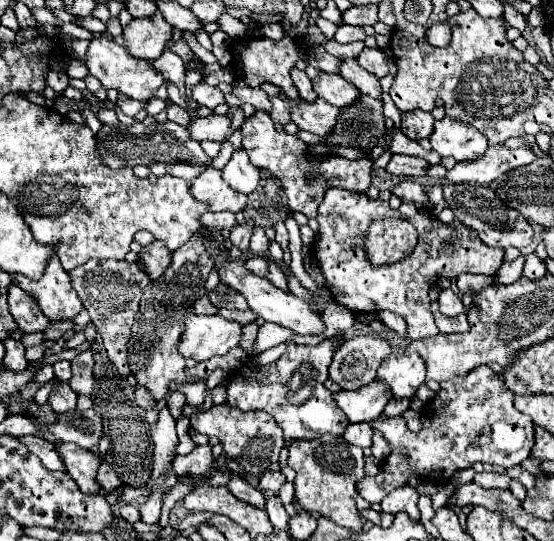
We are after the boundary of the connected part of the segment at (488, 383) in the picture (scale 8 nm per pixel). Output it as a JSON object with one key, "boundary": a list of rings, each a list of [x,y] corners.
{"boundary":[[[480,367],[476,371],[472,371],[468,377],[460,379],[452,379],[452,381],[444,381],[440,383],[440,391],[436,393],[436,397],[424,407],[422,411],[422,429],[418,433],[412,433],[408,429],[404,417],[380,417],[372,423],[372,429],[380,431],[384,435],[384,439],[392,445],[392,453],[388,455],[388,459],[382,463],[382,471],[374,477],[362,477],[358,481],[358,493],[368,501],[368,503],[380,503],[390,491],[406,485],[410,475],[420,475],[426,477],[430,481],[450,481],[452,475],[458,469],[468,469],[472,467],[476,461],[482,463],[494,463],[500,467],[516,467],[520,465],[524,459],[530,457],[532,447],[534,447],[534,425],[532,419],[520,411],[514,409],[512,405],[512,391],[506,387],[504,377],[494,373],[490,367]]]}

